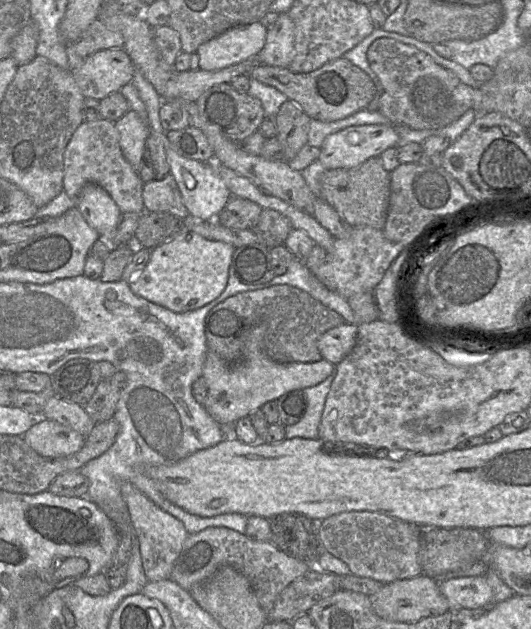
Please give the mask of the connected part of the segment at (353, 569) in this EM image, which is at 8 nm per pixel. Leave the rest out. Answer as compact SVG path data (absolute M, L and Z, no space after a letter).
M350 511L332 515L318 523L318 544L347 564L350 574L383 584L422 574L419 564L422 527L383 513Z

